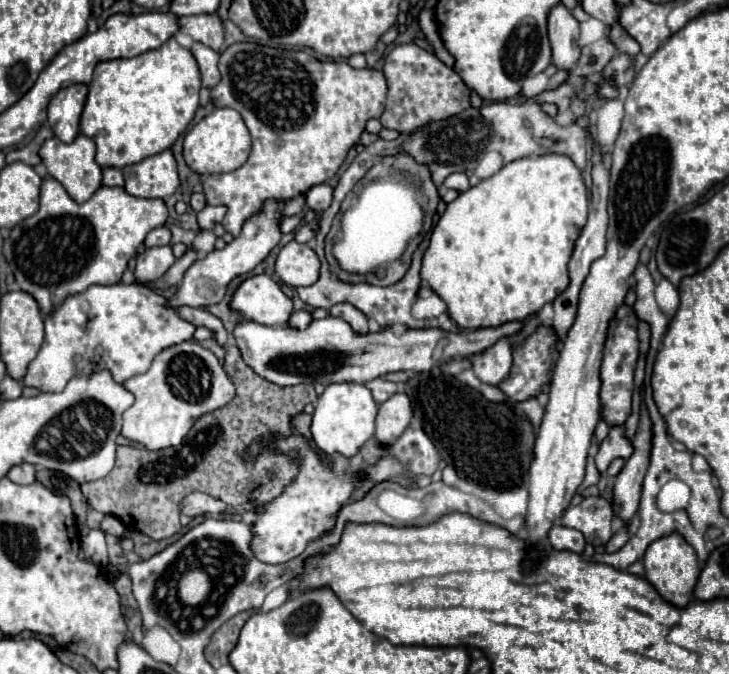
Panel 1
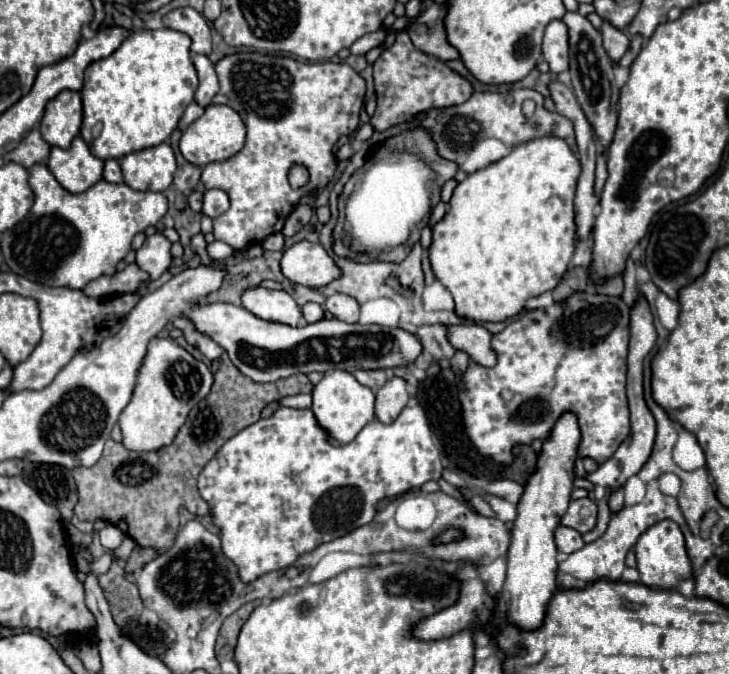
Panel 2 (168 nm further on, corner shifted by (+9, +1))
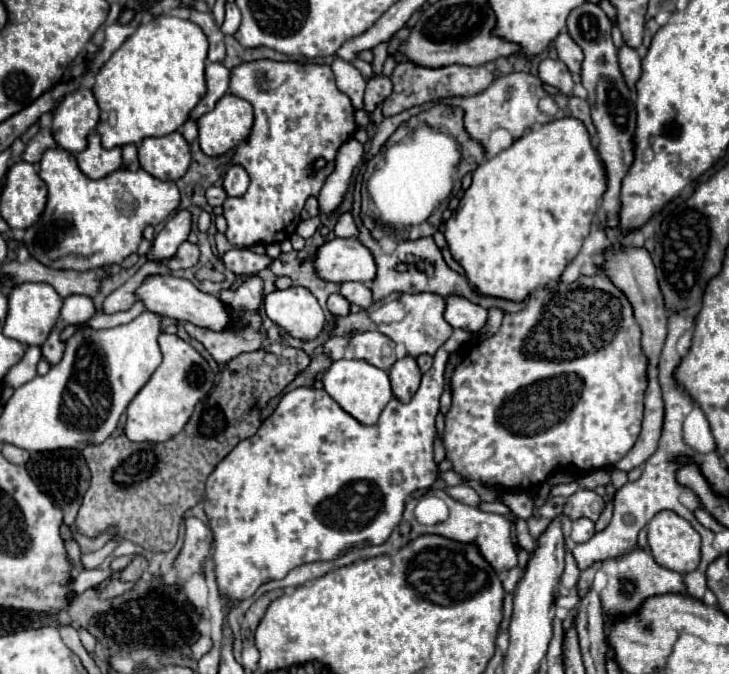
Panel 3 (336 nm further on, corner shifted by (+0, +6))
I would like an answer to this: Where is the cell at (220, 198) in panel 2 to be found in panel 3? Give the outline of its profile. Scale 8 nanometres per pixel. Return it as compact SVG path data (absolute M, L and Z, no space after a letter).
M231 166L223 178L223 188L229 196L243 196L249 186L249 174L243 166Z

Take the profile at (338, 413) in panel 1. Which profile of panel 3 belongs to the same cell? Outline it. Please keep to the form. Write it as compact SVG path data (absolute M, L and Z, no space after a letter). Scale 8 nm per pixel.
M335 360L331 368L323 374L323 388L345 412L349 412L361 424L375 424L385 404L393 398L389 374L363 360Z

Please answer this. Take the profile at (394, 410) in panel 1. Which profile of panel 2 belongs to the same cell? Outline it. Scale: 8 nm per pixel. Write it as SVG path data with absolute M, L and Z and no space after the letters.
M388 379L388 383L376 391L376 419L380 423L392 423L402 413L408 399L410 395L406 391L404 379Z

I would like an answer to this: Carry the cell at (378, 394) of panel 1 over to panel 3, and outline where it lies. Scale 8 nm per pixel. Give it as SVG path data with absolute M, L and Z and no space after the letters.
M377 330L355 334L351 338L351 344L353 344L353 352L357 360L365 360L385 372L389 372L389 368L397 360L395 342Z

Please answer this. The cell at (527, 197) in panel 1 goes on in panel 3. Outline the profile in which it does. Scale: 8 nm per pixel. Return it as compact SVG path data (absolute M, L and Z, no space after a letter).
M577 118L547 122L517 138L511 148L485 160L473 172L469 190L465 190L457 210L445 224L449 250L465 268L467 280L477 288L477 292L507 300L523 300L531 290L557 280L565 266L577 256L591 230L597 204L605 190L605 166L599 160L597 150L591 146L591 138L583 122Z

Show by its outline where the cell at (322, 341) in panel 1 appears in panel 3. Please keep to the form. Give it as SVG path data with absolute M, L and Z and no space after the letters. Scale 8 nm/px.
M157 274L157 276L147 276L141 286L135 290L135 296L143 302L145 310L165 316L165 318L175 318L179 322L193 322L195 326L209 328L209 330L223 330L231 324L229 320L229 310L227 306L213 294L205 294L197 290L189 280L173 276L173 274Z

